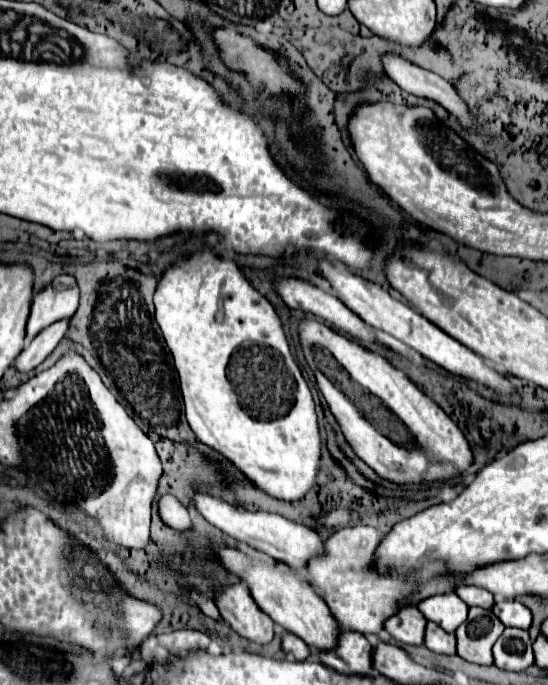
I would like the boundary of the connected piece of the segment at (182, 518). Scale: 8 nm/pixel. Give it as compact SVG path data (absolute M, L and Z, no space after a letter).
M163 494L157 504L159 504L159 518L165 526L177 532L187 532L193 526L187 508L173 494Z

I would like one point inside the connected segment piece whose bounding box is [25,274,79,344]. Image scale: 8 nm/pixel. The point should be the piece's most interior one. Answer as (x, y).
(60, 299)

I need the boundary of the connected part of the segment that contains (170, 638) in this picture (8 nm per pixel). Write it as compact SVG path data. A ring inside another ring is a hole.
M177 630L167 636L161 636L161 644L173 656L185 656L189 650L207 650L211 638L199 630Z

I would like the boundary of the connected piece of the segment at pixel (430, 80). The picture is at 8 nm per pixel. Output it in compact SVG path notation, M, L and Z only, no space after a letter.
M387 52L381 56L381 62L383 62L385 72L405 92L421 96L421 98L433 98L443 108L447 108L447 112L453 114L467 130L477 128L477 120L473 118L473 114L469 114L469 110L465 108L465 102L457 96L455 88L447 80L443 80L441 76L437 76L431 70L425 70L421 66L411 64L409 60L405 60L399 54Z

